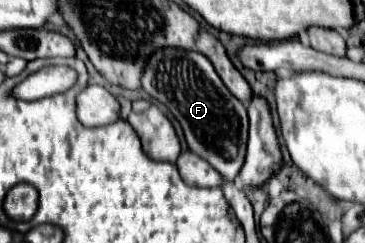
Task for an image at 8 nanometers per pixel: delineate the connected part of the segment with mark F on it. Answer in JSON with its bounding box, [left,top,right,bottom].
[141,49,247,181]

